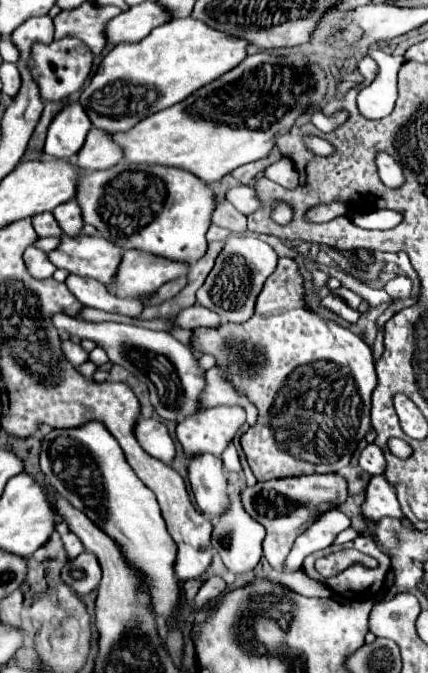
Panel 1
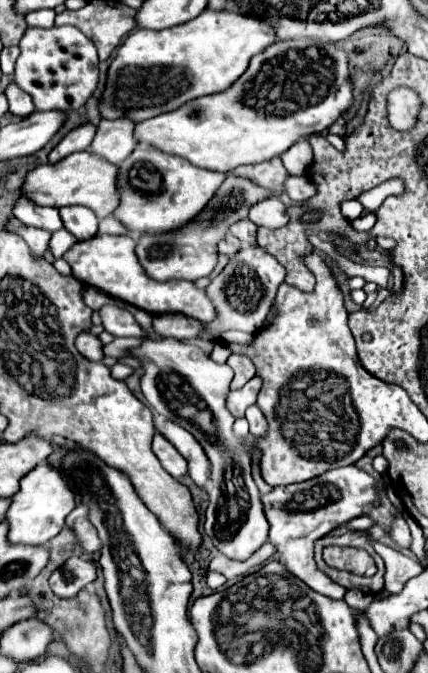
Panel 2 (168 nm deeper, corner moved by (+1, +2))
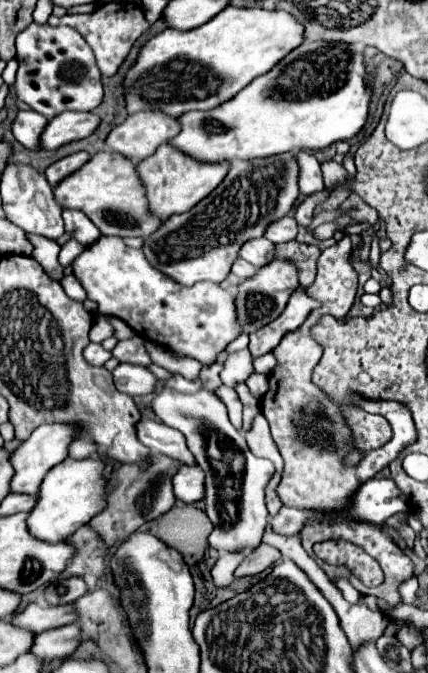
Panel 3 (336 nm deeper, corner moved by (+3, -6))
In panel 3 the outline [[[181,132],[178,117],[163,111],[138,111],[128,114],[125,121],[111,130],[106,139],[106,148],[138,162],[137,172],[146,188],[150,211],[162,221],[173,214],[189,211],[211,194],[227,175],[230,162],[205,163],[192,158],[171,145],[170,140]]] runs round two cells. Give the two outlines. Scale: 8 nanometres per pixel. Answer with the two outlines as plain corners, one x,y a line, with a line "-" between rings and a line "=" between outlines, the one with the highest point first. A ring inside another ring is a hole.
158,110
138,111
128,114
121,125
111,130
106,139
106,148
133,159
133,161
141,162
146,157
153,155
159,145
170,142
180,132
181,125
178,117
167,115
=
168,142
159,145
153,155
138,162
137,172
146,188
150,211
165,222
171,215
189,211
191,207
210,195
211,191
223,182
230,164
228,161
219,161
219,163
199,161

